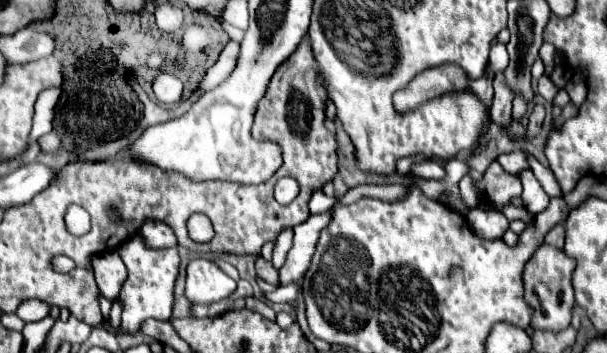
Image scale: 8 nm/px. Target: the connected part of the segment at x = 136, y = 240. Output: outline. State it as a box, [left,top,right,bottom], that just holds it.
[117,235,180,334]

